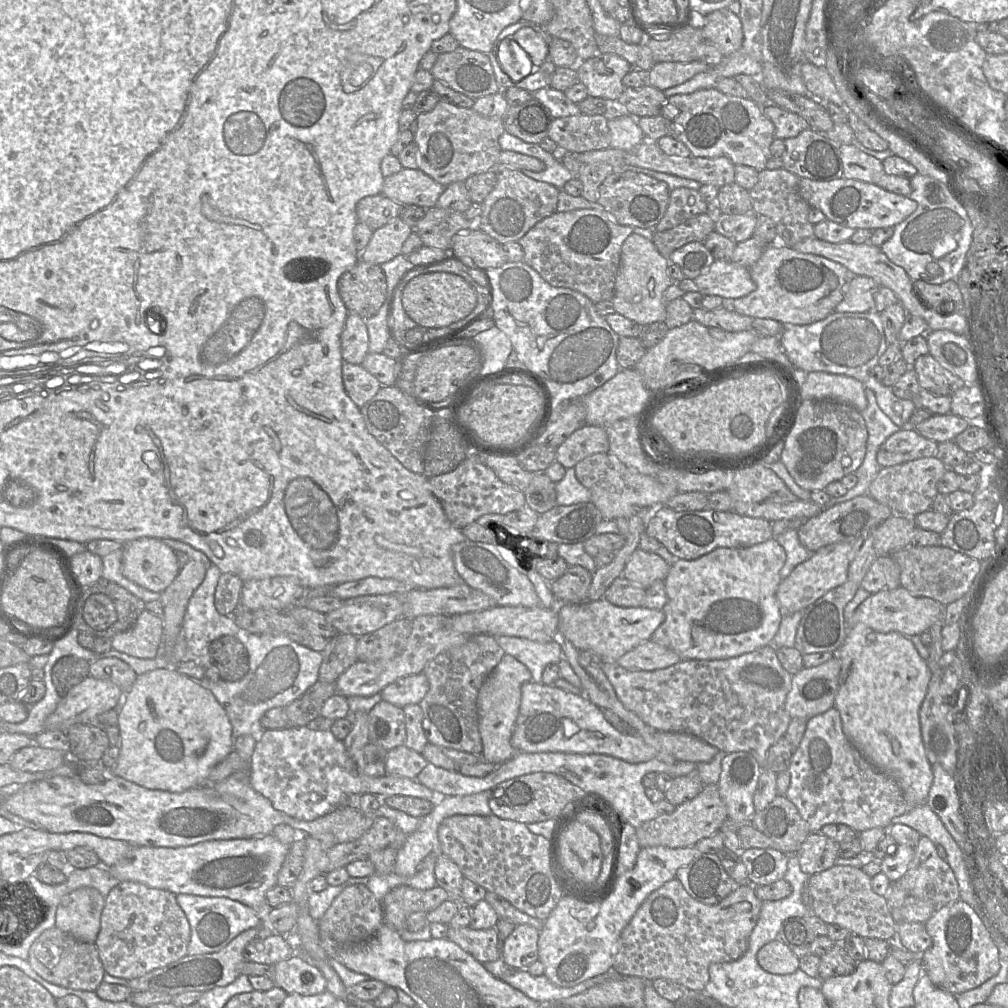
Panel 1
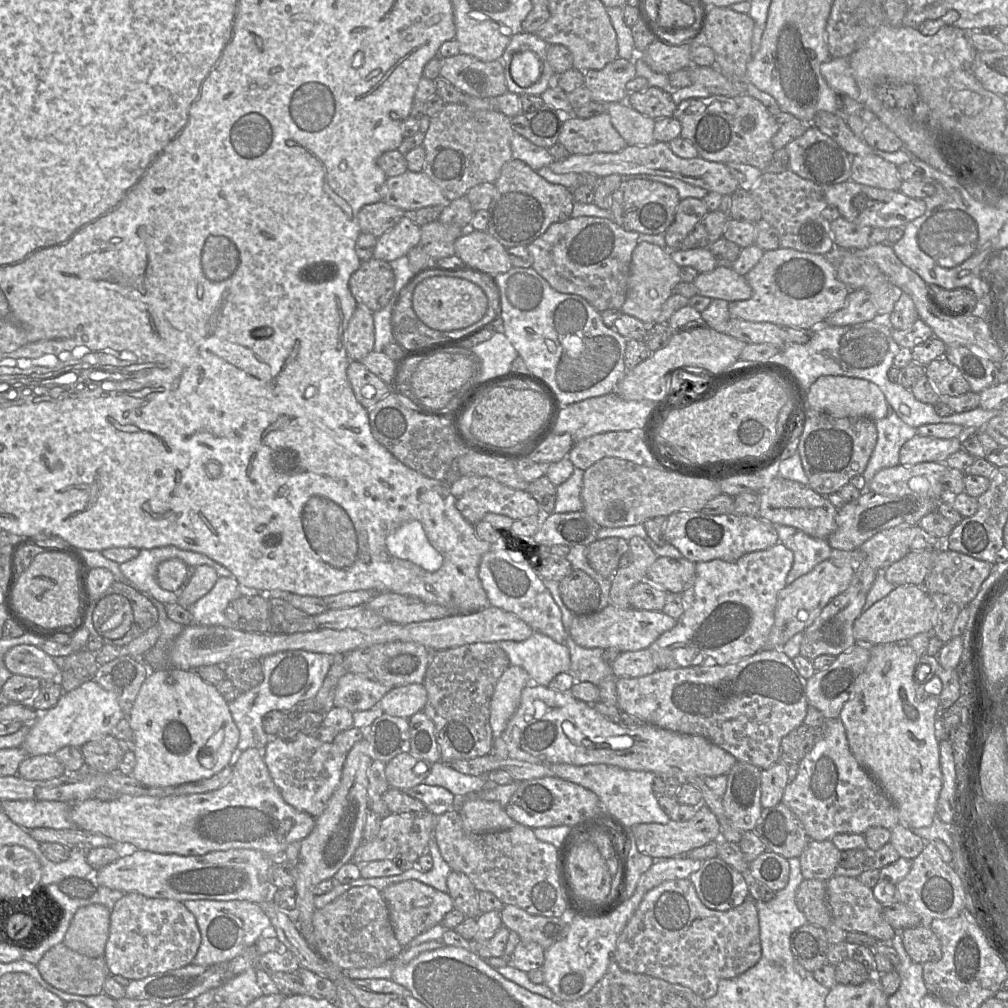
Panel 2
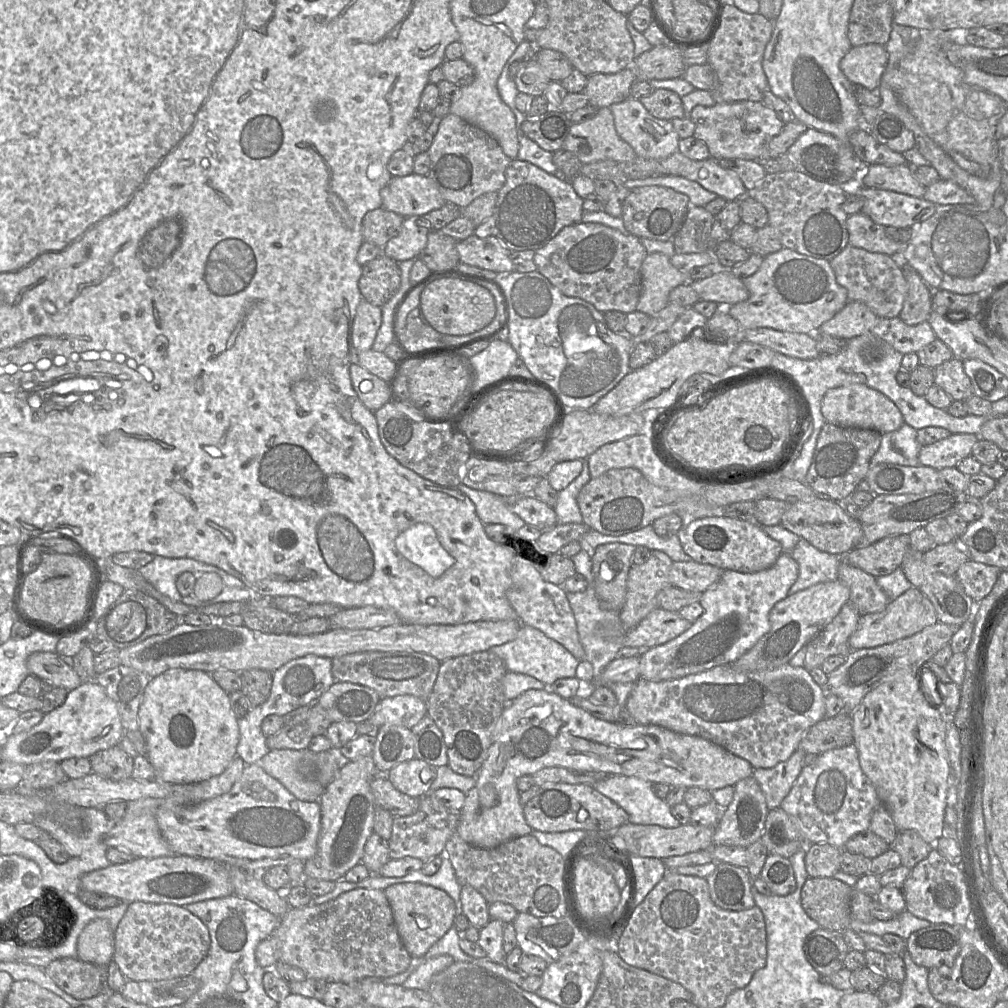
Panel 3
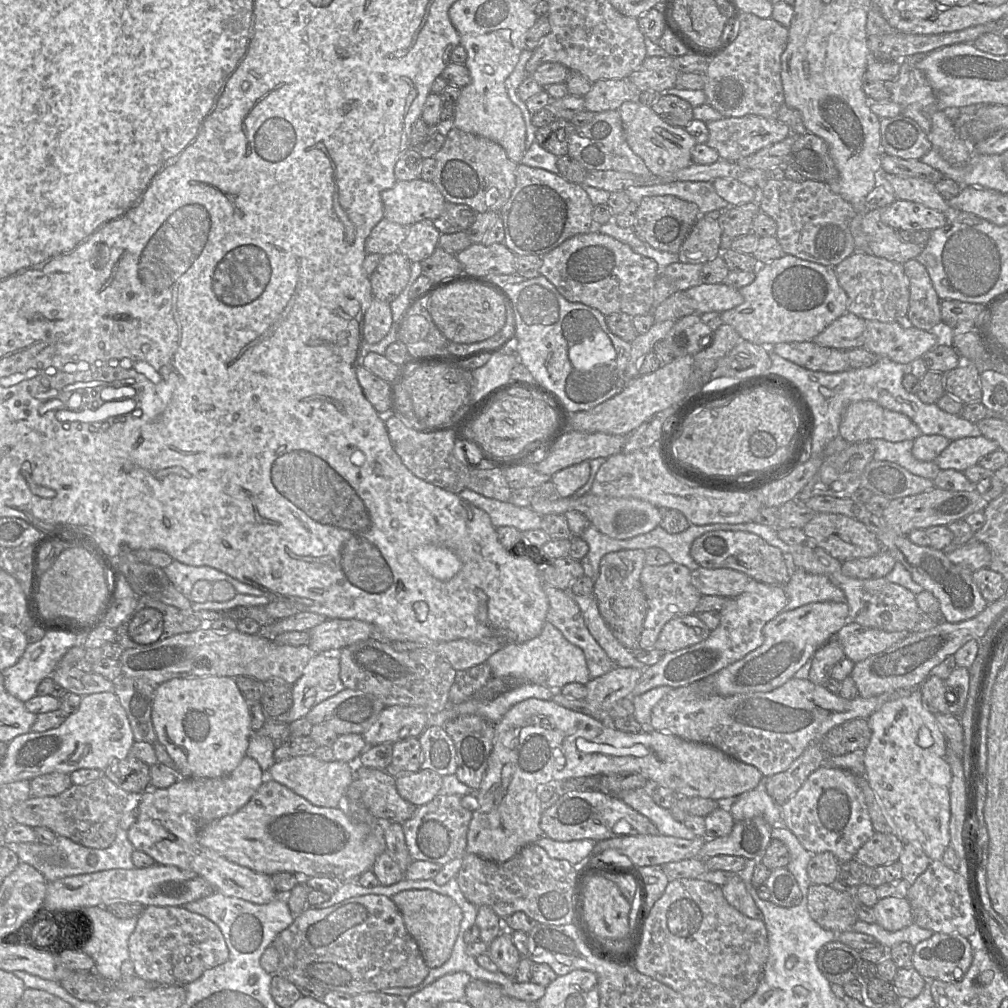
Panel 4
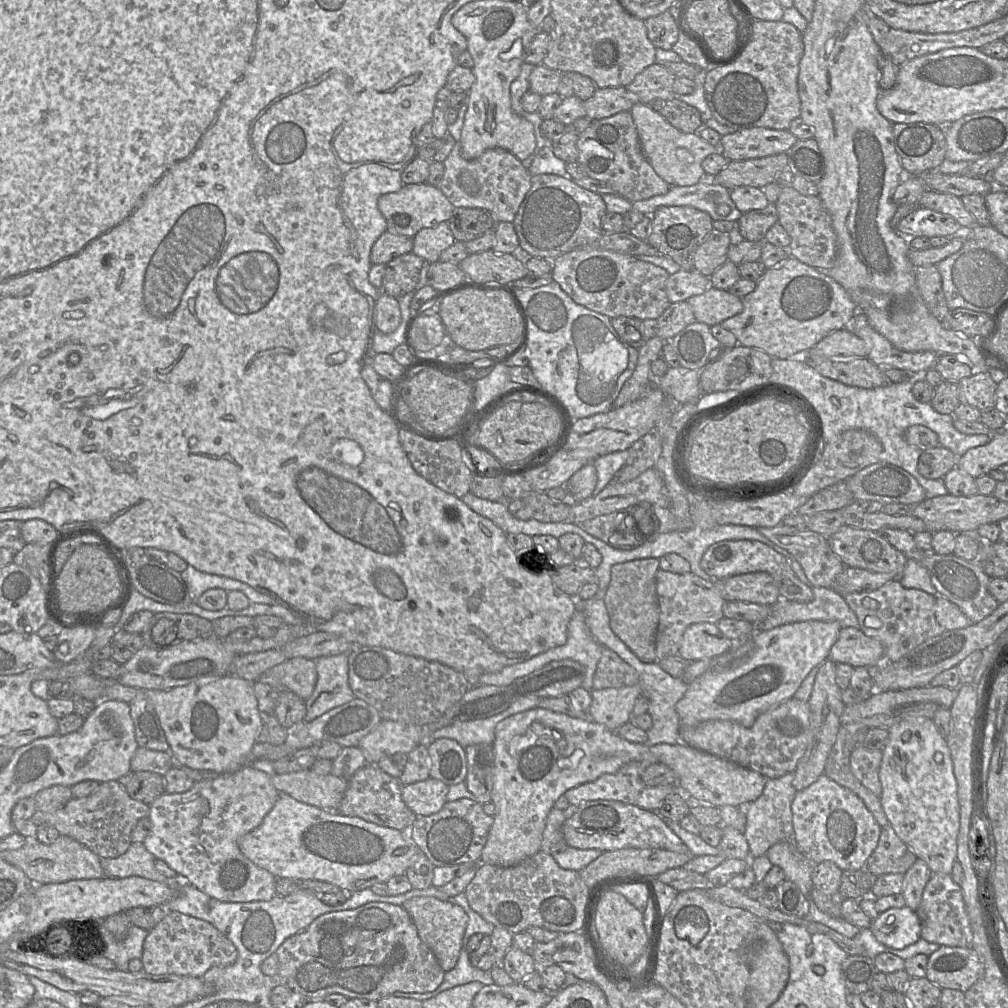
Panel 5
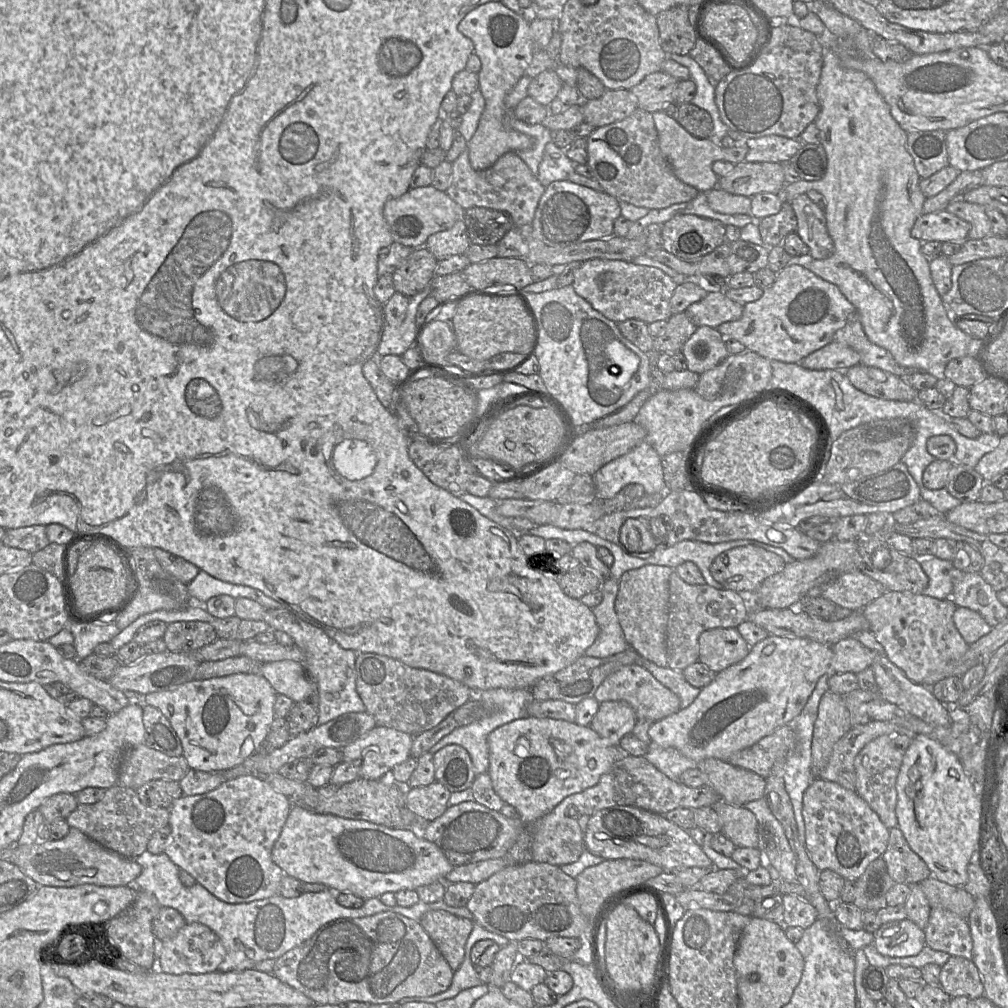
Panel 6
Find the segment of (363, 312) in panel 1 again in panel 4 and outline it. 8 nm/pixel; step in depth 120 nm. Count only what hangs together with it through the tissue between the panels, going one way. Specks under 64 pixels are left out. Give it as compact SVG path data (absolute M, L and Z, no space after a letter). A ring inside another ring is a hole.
M400 252L382 256L379 264L369 276L374 299L391 302L409 283L412 262Z

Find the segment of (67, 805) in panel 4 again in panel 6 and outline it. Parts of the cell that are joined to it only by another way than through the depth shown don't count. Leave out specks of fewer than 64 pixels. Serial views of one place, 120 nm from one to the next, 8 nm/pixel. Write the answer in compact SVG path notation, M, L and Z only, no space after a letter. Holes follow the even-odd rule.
M117 784L107 788L101 800L94 804L78 804L66 818L67 824L77 828L106 849L125 858L135 859L147 850L151 836L169 825L169 809L144 805L135 790Z

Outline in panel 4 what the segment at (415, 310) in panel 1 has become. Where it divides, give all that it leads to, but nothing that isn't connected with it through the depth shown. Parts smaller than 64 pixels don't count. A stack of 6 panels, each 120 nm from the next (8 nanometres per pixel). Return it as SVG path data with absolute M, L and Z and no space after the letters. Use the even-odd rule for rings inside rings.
M471 283L438 290L427 300L427 309L436 327L449 341L456 343L476 343L498 333L506 323L507 308L510 306L501 293Z

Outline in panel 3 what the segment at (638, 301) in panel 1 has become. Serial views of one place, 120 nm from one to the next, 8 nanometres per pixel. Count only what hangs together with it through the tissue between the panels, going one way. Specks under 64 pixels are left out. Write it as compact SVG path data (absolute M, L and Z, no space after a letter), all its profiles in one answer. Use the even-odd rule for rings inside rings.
M649 253L641 267L641 294L637 311L653 316L669 303L669 294L677 286L688 283L688 276L675 268L662 253Z

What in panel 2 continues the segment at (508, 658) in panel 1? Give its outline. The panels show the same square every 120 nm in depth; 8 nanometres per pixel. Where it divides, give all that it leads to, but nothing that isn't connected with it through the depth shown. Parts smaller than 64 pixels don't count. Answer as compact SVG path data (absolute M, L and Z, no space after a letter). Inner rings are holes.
M510 665L499 678L490 703L493 742L505 730L520 704L523 688L530 683L531 677L527 671L515 665Z

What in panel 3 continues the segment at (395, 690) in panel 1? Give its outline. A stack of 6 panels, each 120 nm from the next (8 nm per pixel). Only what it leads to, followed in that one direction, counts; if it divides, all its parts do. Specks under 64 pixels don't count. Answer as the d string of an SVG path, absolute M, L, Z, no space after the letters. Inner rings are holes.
M398 695L381 699L368 721L377 729L384 725L411 729L426 715L426 701L413 695Z

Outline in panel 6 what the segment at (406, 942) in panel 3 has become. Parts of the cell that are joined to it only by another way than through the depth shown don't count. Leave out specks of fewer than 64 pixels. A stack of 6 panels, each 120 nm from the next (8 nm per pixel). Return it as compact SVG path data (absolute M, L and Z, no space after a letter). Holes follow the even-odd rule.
M431 910L419 922L452 971L457 971L465 957L465 945L473 929L472 921L444 910Z

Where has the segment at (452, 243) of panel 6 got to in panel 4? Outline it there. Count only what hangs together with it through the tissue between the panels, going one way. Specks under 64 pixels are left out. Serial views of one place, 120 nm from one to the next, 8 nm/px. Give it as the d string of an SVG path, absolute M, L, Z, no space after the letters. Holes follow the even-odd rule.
M422 220L407 228L407 236L400 244L398 252L411 262L422 262L437 248L441 233L433 220Z

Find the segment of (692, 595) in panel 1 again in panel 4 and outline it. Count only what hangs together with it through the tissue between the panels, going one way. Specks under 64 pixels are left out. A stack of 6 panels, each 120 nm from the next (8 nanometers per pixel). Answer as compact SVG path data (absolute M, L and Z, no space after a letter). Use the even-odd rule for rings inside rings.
M751 580L739 596L727 599L726 605L719 612L718 627L712 630L702 642L665 653L656 664L646 666L641 671L632 696L641 695L659 686L678 688L689 685L742 659L764 642L765 624L781 613L787 603L784 586L765 584L756 580Z

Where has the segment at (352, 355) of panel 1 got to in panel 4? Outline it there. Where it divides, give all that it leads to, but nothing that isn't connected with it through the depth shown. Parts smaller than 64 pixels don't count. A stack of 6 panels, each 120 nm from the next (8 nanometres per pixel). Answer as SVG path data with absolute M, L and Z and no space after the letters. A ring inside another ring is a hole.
M373 299L365 314L363 335L367 345L380 342L392 326L390 303Z

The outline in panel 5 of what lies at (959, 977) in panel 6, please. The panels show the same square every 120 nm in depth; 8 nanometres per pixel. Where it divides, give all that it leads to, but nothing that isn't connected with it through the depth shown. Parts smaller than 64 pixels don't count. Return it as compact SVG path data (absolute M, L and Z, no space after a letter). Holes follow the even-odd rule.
M940 946L928 956L926 978L940 989L967 991L982 976L982 963L972 948Z

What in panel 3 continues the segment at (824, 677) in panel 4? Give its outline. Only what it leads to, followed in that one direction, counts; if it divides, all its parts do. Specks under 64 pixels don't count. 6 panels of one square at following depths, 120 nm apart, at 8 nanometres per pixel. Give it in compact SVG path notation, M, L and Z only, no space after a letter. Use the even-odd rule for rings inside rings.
M846 603L838 615L823 628L806 646L804 668L819 668L831 656L846 656L851 650L849 638L856 630L861 615L850 603Z

